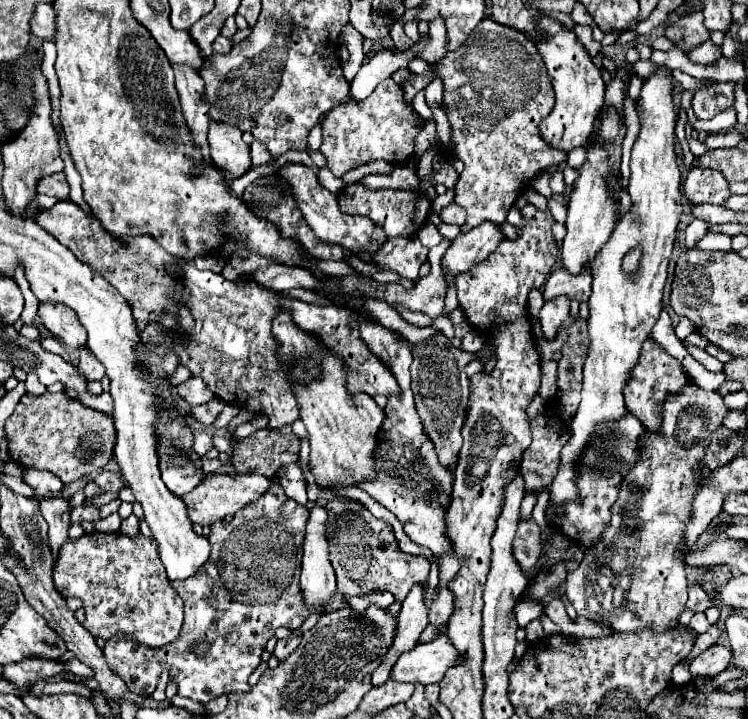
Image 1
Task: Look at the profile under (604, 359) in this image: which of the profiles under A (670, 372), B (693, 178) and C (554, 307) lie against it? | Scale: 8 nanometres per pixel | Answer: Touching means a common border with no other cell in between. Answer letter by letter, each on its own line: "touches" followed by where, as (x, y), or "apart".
A: touches (630, 372)
B: touches (681, 189)
C: apart

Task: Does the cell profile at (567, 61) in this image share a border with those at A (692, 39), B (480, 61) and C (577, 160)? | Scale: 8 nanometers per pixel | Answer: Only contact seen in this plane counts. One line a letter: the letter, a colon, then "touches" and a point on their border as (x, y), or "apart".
A: apart
B: touches (552, 106)
C: touches (574, 148)

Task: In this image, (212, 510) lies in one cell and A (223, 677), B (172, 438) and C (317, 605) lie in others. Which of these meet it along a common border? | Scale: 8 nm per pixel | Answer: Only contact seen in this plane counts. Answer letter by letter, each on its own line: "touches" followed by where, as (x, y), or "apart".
A: touches (254, 501)
B: touches (195, 485)
C: apart

